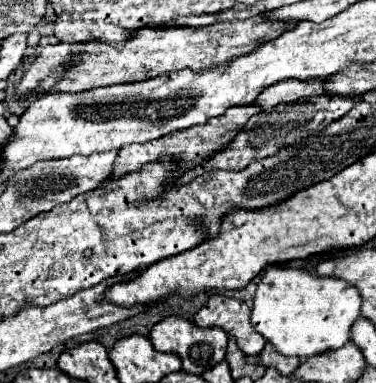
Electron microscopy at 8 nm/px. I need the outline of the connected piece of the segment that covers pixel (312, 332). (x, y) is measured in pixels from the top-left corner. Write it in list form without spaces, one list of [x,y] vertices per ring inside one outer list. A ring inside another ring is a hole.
[[[272,265],[264,271],[252,307],[252,327],[286,357],[308,359],[340,349],[350,341],[350,327],[360,315],[360,293],[334,277],[318,277],[300,269]]]

